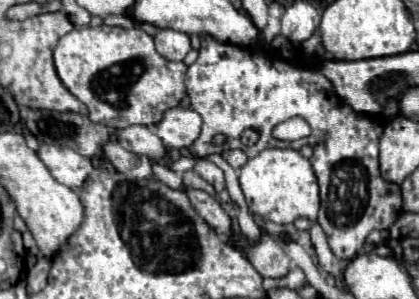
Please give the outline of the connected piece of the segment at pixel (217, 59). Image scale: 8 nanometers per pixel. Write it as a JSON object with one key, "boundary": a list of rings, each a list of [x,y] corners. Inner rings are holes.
{"boundary":[[[210,35],[202,39],[198,59],[186,71],[186,93],[190,97],[190,107],[204,121],[198,139],[190,147],[196,157],[208,157],[212,153],[222,153],[224,149],[242,149],[248,157],[256,157],[262,149],[268,147],[290,147],[296,151],[304,145],[314,147],[324,139],[328,131],[328,111],[342,103],[334,93],[332,83],[308,63],[302,65],[294,61],[286,63],[284,59],[266,59],[250,47],[218,43]],[[296,115],[310,123],[312,135],[292,143],[276,141],[272,137],[272,129]],[[246,129],[254,129],[260,135],[252,147],[240,143],[240,135]],[[216,135],[224,135],[226,141],[214,143]]]}

